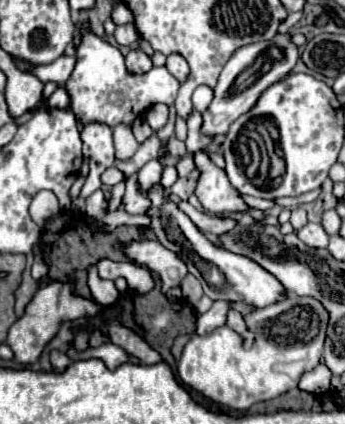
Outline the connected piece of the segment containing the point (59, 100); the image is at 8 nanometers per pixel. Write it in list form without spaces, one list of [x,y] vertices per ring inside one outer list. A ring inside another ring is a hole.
[[[58,87],[58,91],[54,91],[54,95],[50,95],[50,97],[48,97],[48,103],[50,103],[50,107],[68,109],[68,105],[70,105],[70,99],[68,99],[68,95],[66,95],[64,87]]]

